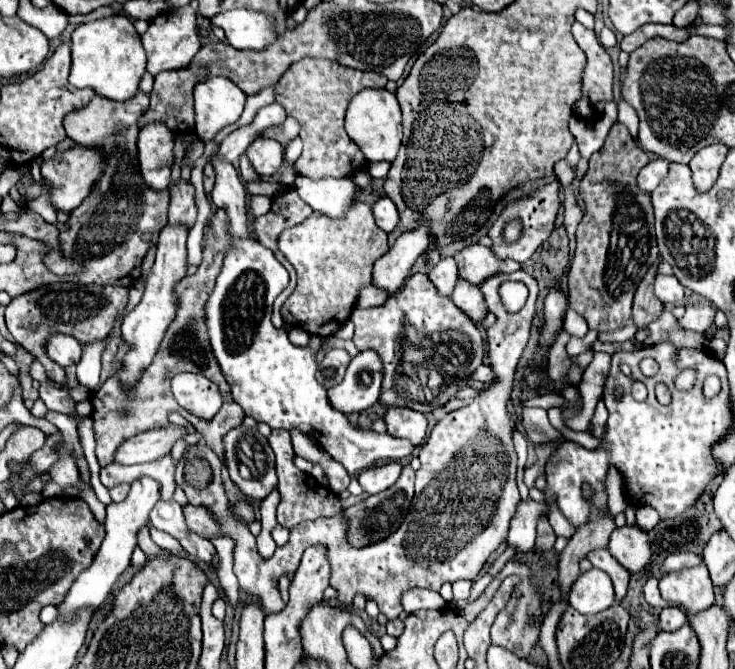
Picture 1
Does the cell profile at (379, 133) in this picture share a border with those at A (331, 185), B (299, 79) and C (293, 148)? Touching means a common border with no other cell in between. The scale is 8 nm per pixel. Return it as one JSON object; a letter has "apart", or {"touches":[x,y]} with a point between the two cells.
{"A":"apart","B":{"touches":[344,118]},"C":"apart"}

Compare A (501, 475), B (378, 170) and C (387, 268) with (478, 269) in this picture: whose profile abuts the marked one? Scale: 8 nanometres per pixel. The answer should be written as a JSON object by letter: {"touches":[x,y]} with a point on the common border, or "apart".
{"A":{"touches":[498,274]},"B":"apart","C":"apart"}

